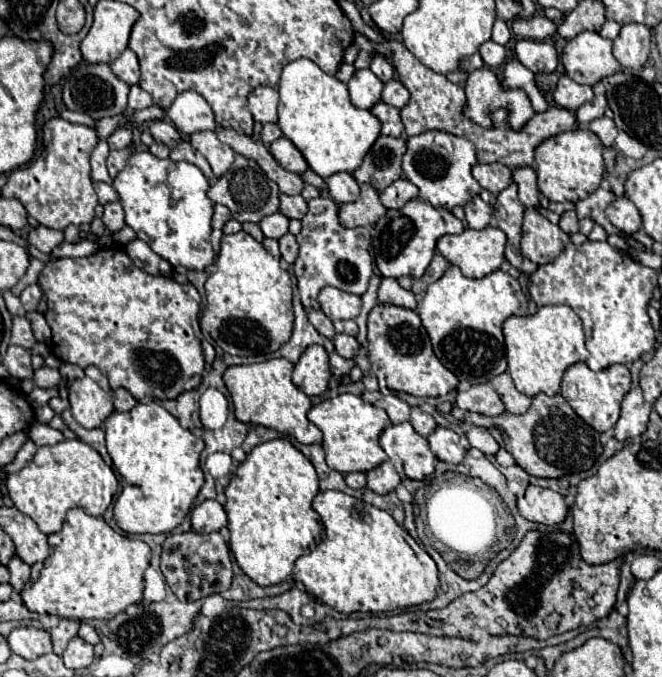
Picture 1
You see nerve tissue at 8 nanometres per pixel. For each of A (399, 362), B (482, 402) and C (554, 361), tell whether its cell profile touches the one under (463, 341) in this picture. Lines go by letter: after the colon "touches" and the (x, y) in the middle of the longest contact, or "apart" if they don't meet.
A: touches (432, 348)
B: touches (481, 383)
C: touches (504, 338)

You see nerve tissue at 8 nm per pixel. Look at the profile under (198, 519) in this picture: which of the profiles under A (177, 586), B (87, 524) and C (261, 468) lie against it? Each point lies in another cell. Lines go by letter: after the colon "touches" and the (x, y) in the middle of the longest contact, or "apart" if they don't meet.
A: touches (206, 533)
B: apart
C: touches (226, 516)

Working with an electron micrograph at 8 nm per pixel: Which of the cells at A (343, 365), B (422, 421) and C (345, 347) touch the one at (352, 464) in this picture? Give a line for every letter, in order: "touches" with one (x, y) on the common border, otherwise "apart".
A: apart
B: apart
C: apart

